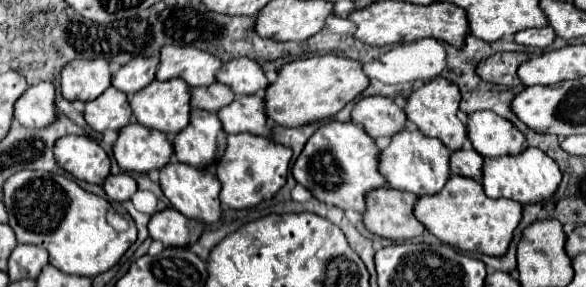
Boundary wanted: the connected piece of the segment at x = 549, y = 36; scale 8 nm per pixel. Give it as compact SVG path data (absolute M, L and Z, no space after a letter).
M547 26L545 30L523 30L521 34L515 34L515 42L531 48L547 48L555 40L555 30Z

